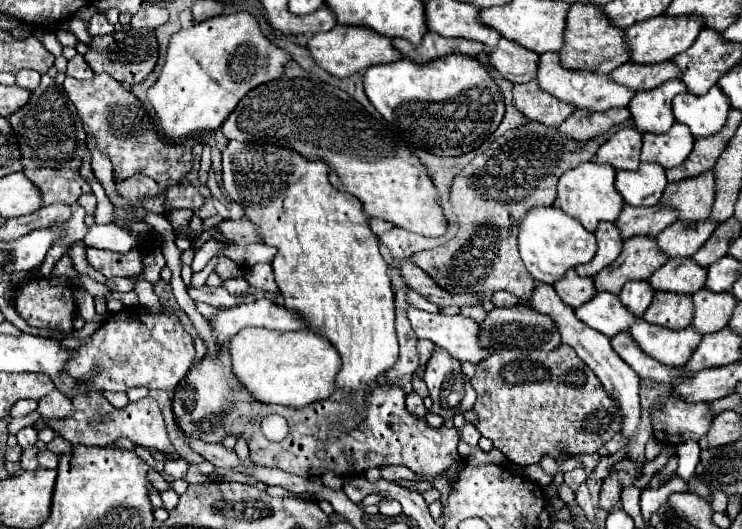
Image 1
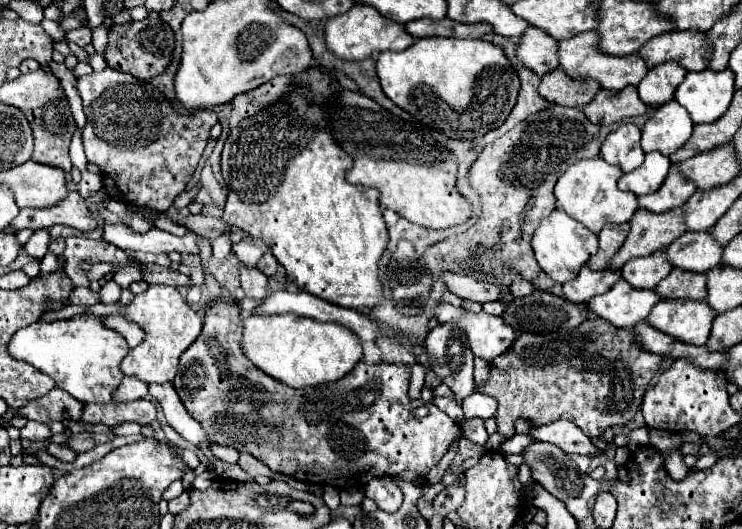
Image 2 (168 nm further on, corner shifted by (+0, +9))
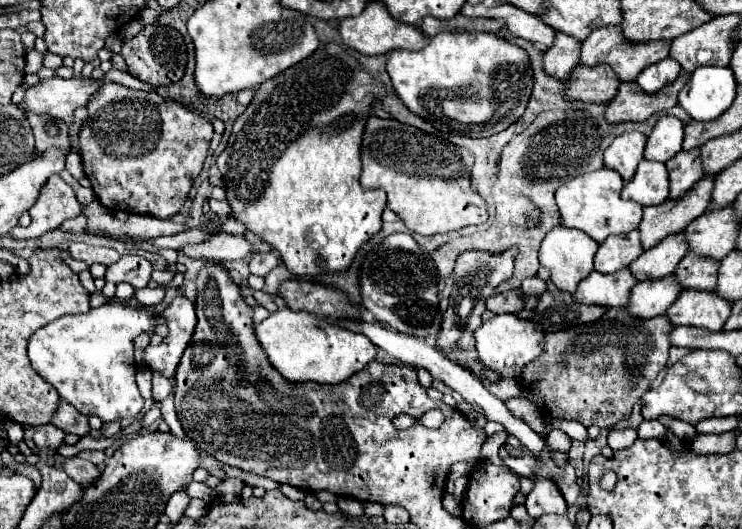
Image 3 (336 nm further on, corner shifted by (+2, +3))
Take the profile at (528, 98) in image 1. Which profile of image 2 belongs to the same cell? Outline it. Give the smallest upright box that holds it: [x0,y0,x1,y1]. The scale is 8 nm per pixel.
[539,68,599,108]

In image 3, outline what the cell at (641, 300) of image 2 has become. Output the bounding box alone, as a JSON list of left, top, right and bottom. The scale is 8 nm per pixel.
[623,276,681,320]

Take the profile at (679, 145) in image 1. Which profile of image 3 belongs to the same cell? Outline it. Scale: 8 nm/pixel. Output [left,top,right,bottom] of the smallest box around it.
[645,114,685,162]

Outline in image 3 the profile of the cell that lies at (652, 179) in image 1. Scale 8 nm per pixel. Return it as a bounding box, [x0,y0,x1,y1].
[621,160,669,206]

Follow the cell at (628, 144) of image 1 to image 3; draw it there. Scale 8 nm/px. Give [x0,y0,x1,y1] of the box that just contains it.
[605,132,645,182]

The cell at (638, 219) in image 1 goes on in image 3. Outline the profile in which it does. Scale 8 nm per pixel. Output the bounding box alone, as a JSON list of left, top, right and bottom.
[665,148,703,200]

